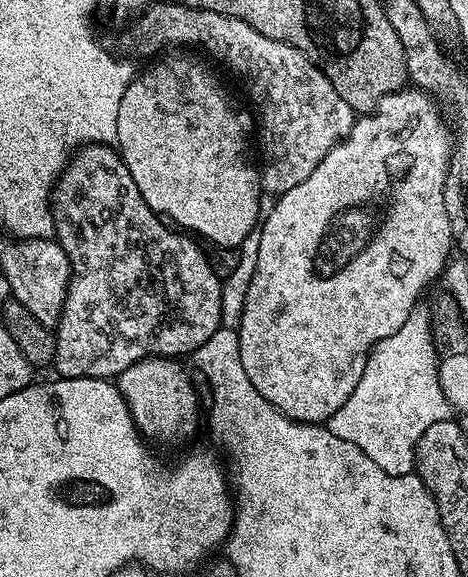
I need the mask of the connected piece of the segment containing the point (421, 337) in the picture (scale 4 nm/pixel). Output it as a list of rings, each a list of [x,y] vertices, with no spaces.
[[[415,307],[412,315],[408,315],[404,327],[397,329],[388,339],[380,339],[370,350],[370,357],[364,367],[364,375],[360,375],[360,383],[356,383],[356,391],[348,395],[348,403],[336,411],[328,422],[328,427],[336,439],[345,439],[347,443],[356,443],[380,471],[388,471],[388,475],[408,475],[415,472],[416,462],[414,450],[418,448],[420,435],[432,427],[432,423],[451,420],[452,414],[448,399],[444,399],[444,391],[438,378],[440,354],[434,343],[432,317],[422,307]]]

